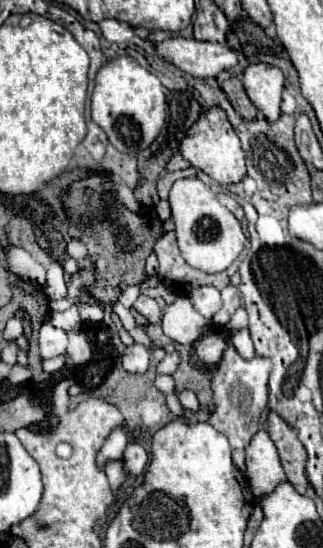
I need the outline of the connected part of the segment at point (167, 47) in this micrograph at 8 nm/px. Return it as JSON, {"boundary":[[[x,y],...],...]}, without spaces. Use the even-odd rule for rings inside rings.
{"boundary":[[[172,36],[157,41],[157,53],[181,71],[201,79],[215,77],[239,61],[235,49],[221,43],[195,41],[194,37]]]}

